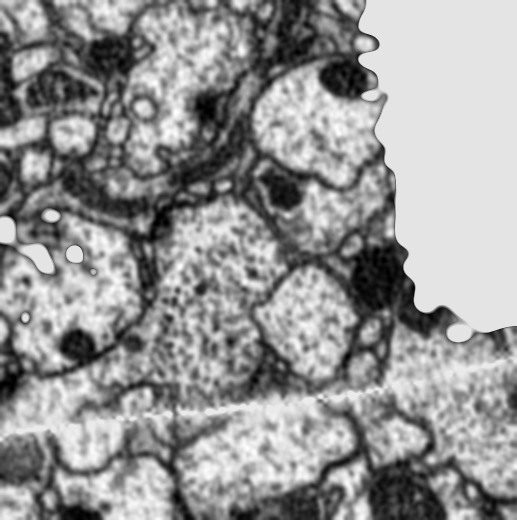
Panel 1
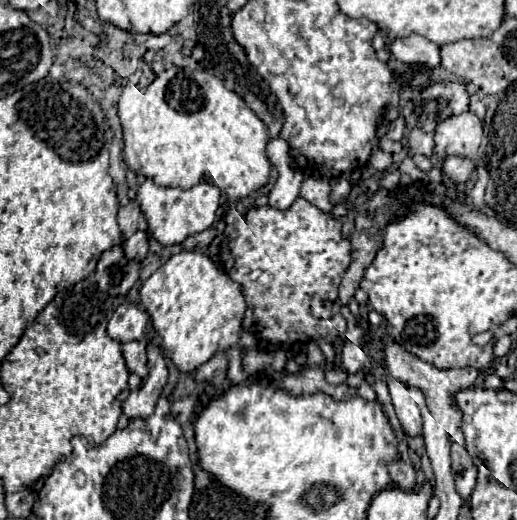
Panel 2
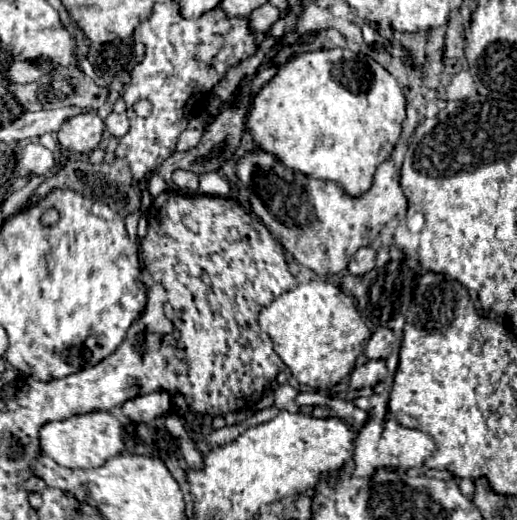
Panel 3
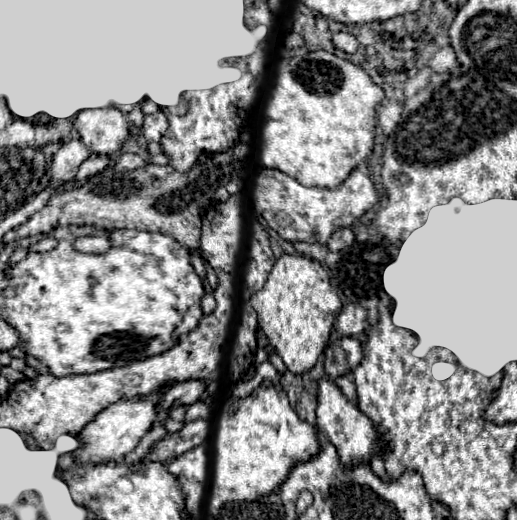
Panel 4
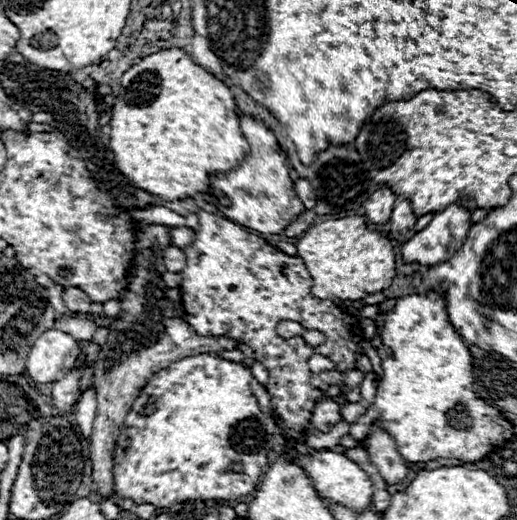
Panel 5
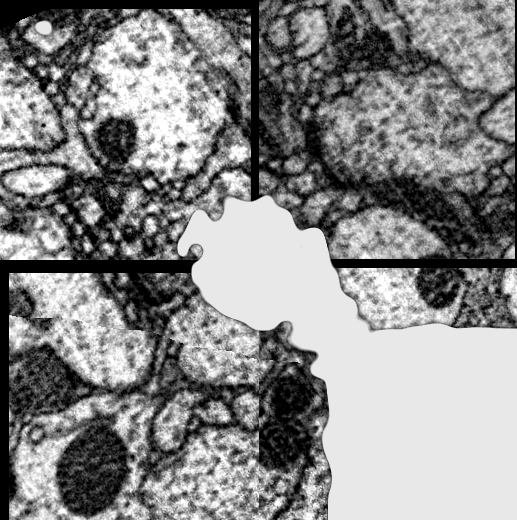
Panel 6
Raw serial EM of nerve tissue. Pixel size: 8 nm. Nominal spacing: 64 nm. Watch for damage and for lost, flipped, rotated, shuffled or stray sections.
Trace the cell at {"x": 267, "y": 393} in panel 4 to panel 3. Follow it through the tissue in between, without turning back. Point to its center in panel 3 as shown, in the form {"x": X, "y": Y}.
{"x": 289, "y": 456}

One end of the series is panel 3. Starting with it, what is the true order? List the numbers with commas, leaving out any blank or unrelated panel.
3, 1, 4, 5, 6, 2

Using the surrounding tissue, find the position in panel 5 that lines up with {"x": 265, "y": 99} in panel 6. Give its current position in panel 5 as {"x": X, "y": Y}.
{"x": 128, "y": 344}

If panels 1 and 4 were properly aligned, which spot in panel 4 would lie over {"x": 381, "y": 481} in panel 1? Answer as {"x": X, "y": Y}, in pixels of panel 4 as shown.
{"x": 348, "y": 491}

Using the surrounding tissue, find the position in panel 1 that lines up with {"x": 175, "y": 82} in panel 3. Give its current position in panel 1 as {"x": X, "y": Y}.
{"x": 178, "y": 82}

